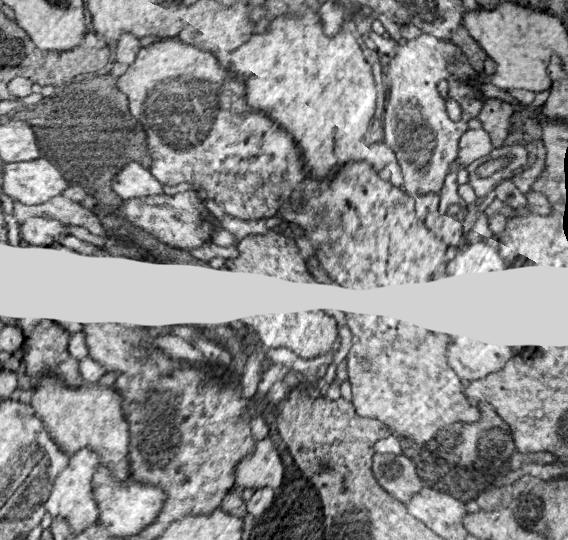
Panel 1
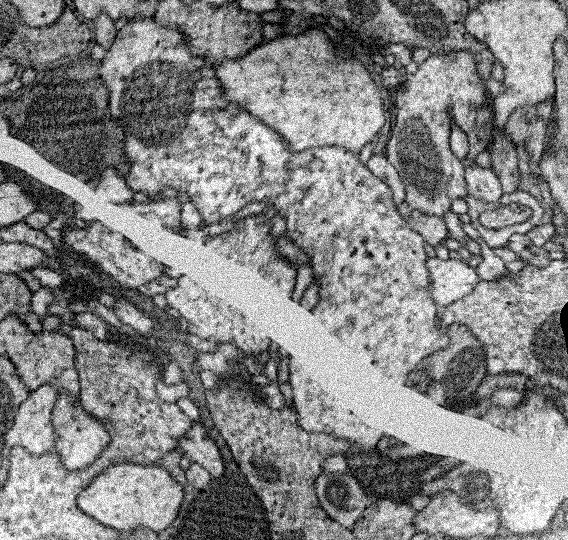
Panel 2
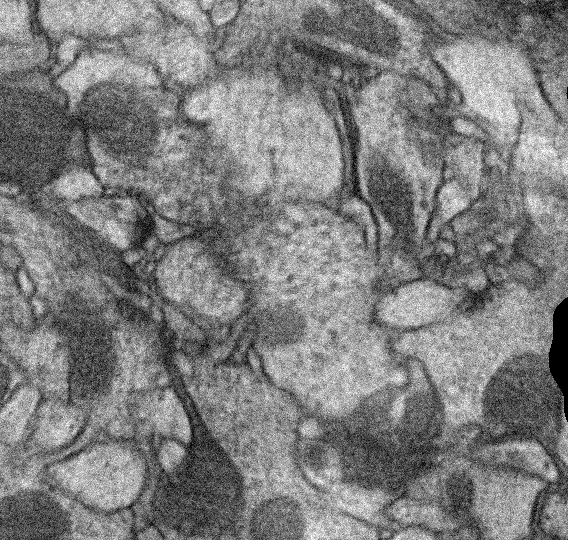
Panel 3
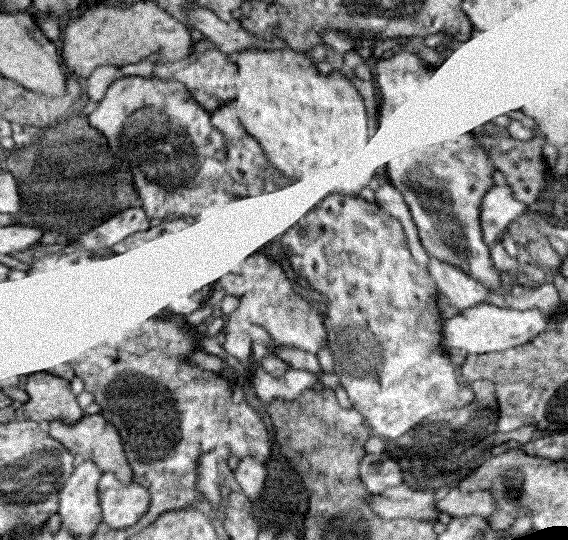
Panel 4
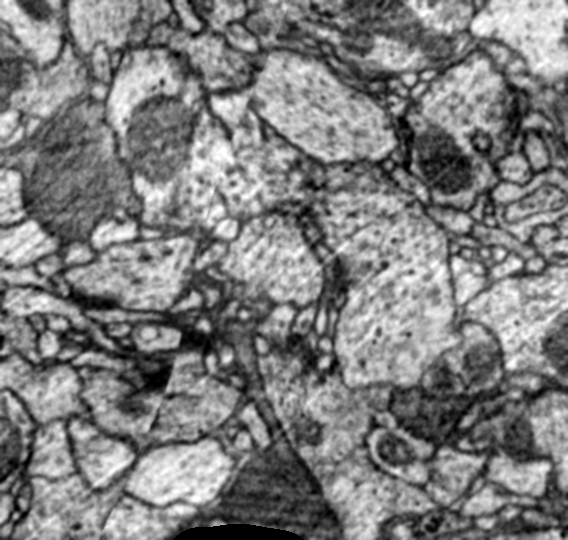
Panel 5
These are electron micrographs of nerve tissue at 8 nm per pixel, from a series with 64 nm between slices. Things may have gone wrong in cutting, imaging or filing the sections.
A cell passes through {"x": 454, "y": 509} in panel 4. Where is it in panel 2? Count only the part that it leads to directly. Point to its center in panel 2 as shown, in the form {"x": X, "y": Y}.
{"x": 443, "y": 514}

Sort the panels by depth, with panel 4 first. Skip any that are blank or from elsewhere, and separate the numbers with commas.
4, 3, 1, 2, 5

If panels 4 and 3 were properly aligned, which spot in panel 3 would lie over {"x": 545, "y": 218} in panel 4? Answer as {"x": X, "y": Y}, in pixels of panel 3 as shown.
{"x": 486, "y": 214}

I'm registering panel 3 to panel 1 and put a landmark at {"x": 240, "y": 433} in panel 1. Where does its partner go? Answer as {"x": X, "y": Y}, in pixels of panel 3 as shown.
{"x": 148, "y": 372}

